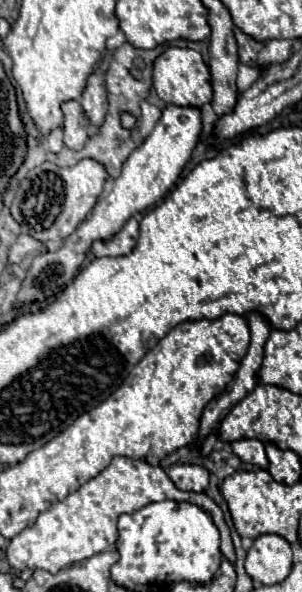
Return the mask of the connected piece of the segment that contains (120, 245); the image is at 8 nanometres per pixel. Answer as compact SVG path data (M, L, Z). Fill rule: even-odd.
M131 217L123 227L121 231L117 231L111 239L107 241L95 241L91 245L91 253L95 257L117 257L117 255L127 255L135 243L137 243L137 231L139 231L139 223Z

